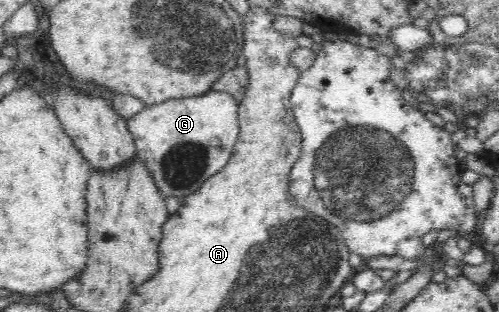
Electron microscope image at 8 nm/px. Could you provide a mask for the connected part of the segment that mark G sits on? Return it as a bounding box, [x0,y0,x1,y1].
[127,89,239,201]

